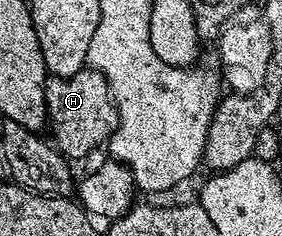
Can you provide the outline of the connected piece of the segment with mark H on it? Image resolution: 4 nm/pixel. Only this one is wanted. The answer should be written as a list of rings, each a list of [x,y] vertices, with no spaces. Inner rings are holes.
[[[84,70],[72,76],[48,75],[45,90],[47,124],[51,128],[50,139],[60,154],[68,161],[83,160],[90,152],[106,145],[119,125],[119,111],[111,97],[111,87],[101,73]]]

